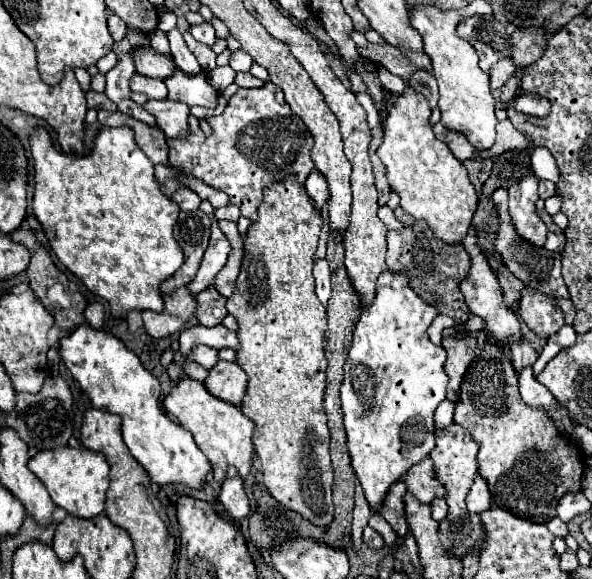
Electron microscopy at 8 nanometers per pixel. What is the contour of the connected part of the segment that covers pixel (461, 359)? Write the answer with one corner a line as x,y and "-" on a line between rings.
451,334
451,336
443,336
441,344
447,350
447,362
445,362
445,372
449,376
447,398
453,404
457,404
457,394
459,394
463,374
471,362
471,358
477,352
477,340
475,338
459,338
459,336

